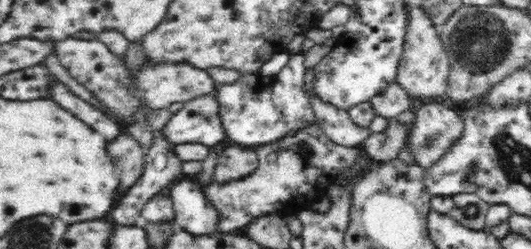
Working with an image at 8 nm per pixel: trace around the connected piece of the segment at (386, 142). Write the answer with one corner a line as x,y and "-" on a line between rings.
389,120
389,127
383,133
372,132
363,145
363,150
375,161
393,159
405,147
408,126

